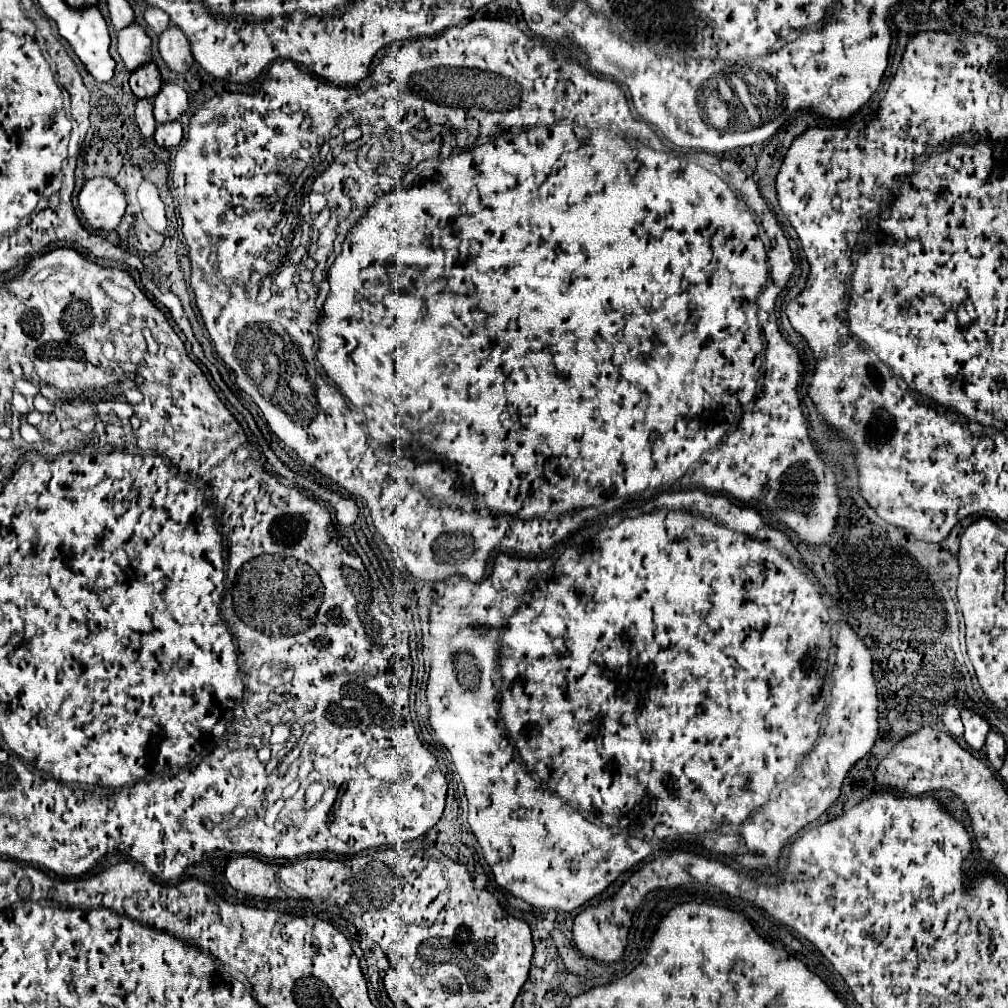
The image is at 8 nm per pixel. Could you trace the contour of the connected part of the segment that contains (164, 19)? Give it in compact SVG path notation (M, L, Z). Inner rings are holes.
M147 5L147 9L145 9L145 21L155 35L159 35L161 31L165 31L169 27L169 15L161 9L151 7L151 5Z

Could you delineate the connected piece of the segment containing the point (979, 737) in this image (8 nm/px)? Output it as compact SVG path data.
M961 709L961 721L965 725L965 741L967 741L967 745L971 749L979 751L983 747L983 743L985 743L987 731L991 729L989 723L971 709Z

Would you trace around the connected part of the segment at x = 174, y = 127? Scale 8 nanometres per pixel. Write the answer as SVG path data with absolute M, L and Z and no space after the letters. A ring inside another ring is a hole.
M167 121L167 123L159 123L155 129L155 141L161 147L175 147L181 143L183 131L181 131L181 123L179 121Z

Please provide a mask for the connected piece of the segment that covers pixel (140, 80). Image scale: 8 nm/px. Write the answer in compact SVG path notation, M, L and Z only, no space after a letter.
M151 61L151 63L145 63L145 65L137 67L135 71L131 71L129 85L131 85L135 97L149 97L149 99L155 97L161 87L161 77L159 77L157 65Z

